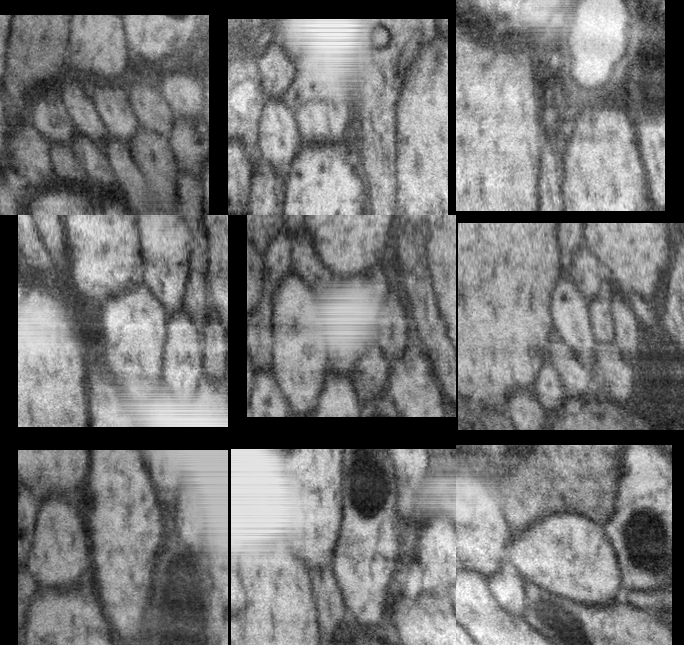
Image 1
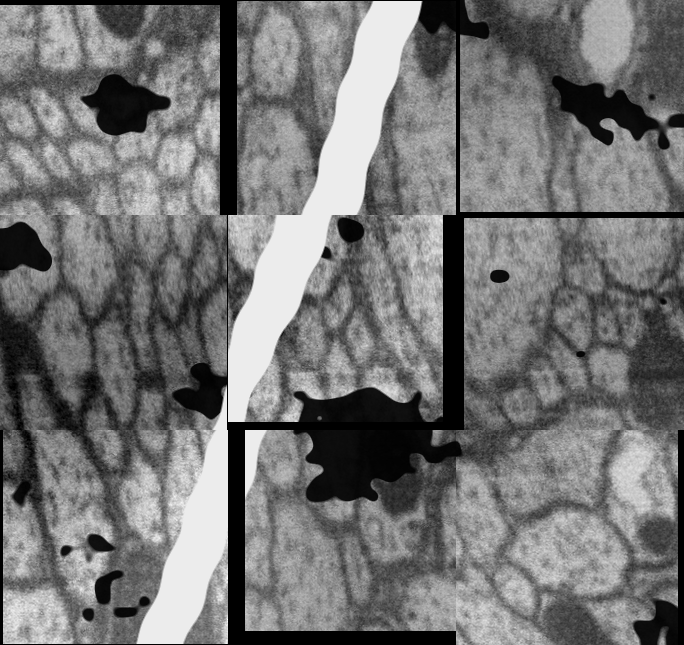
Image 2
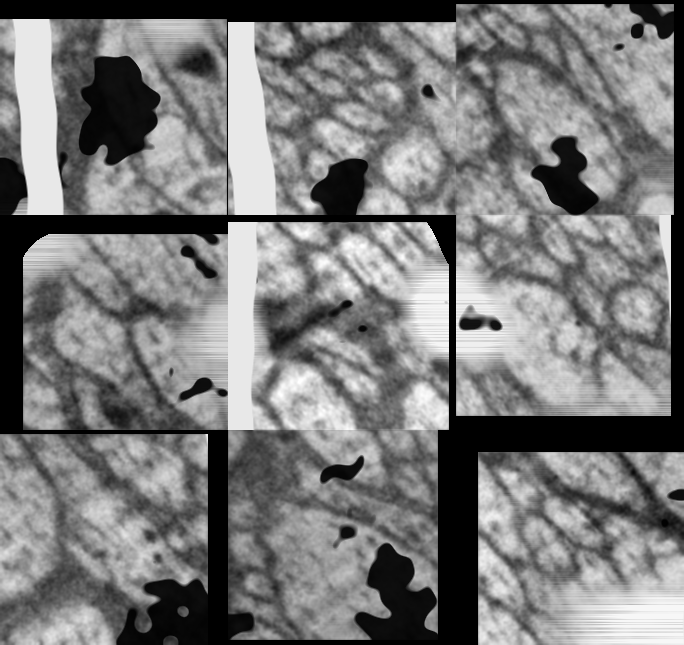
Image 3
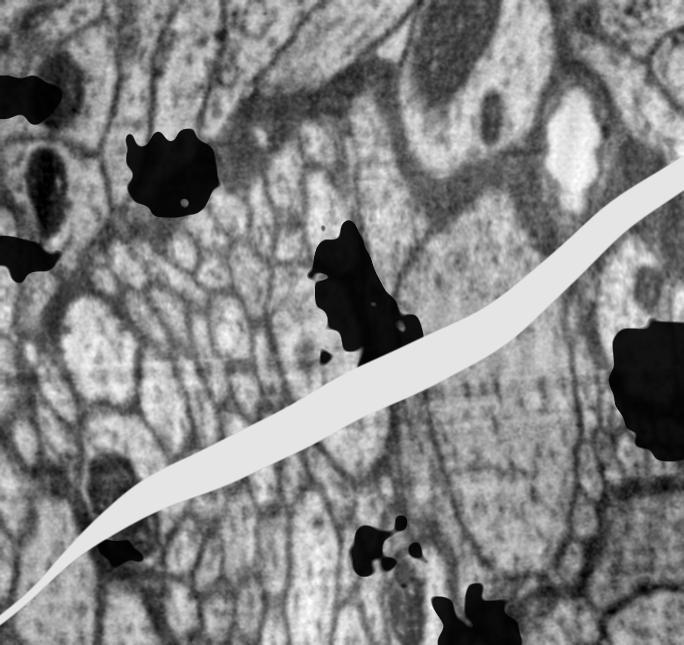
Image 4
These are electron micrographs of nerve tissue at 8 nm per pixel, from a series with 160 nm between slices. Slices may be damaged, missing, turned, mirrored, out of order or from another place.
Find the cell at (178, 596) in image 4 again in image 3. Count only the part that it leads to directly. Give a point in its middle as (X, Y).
(577, 528)

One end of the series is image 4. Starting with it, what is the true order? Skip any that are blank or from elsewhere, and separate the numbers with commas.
4, 3, 1, 2

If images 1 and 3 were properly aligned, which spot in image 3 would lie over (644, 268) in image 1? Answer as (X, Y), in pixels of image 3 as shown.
(532, 109)

